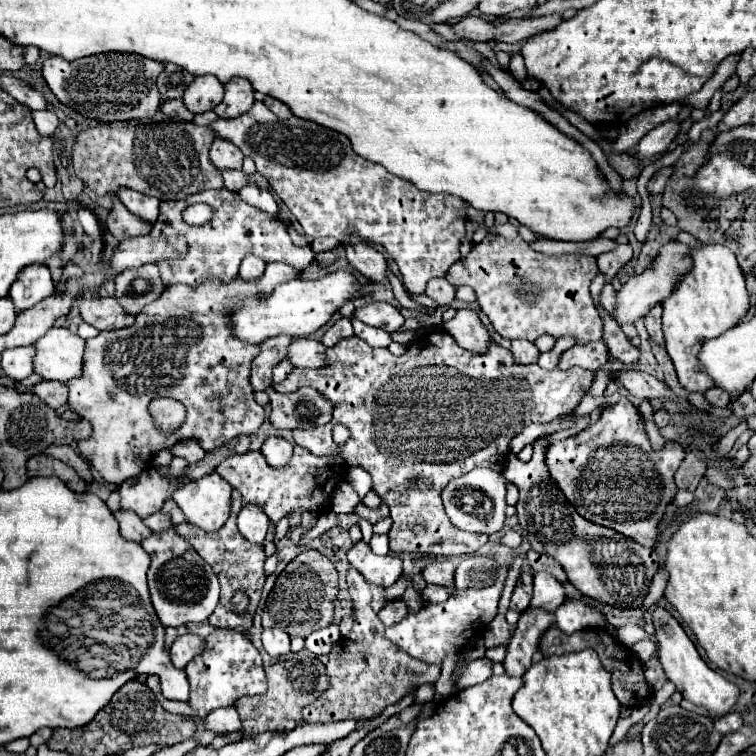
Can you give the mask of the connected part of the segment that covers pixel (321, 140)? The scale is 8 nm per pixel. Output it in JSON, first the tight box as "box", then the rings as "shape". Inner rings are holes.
{"box":[210,102,466,296],"shape":[[[254,102],[250,112],[238,118],[218,118],[210,124],[210,130],[216,138],[232,142],[242,150],[244,156],[250,156],[254,160],[258,172],[268,180],[270,188],[284,200],[292,216],[304,228],[306,236],[332,236],[342,242],[342,238],[354,232],[360,238],[372,240],[374,244],[382,244],[398,264],[404,288],[410,296],[424,294],[430,278],[444,276],[448,272],[448,266],[460,260],[460,238],[464,238],[466,220],[458,218],[458,212],[464,212],[464,200],[452,194],[422,192],[410,182],[396,178],[384,166],[358,156],[352,150],[350,140],[340,132],[328,130],[316,122],[302,120],[298,116],[292,116],[290,120],[278,120],[262,102]]]}

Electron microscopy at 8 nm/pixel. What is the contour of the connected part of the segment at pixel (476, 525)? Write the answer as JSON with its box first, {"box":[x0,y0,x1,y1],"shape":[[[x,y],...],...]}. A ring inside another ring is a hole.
{"box":[442,468,506,536],"shape":[[[474,468],[472,472],[448,482],[442,490],[442,502],[454,526],[466,532],[482,532],[490,536],[500,532],[506,520],[506,478],[490,468]]]}

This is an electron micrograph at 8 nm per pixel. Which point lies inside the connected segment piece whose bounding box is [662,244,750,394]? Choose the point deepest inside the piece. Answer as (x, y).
(713, 298)

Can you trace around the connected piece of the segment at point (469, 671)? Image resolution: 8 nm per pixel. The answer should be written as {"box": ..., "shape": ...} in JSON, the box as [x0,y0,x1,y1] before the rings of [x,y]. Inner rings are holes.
{"box":[456,658,492,688],"shape":[[[480,658],[480,660],[468,662],[462,668],[462,676],[456,684],[458,684],[458,688],[468,688],[468,686],[474,686],[474,684],[488,680],[490,676],[492,676],[492,662],[488,658]]]}

